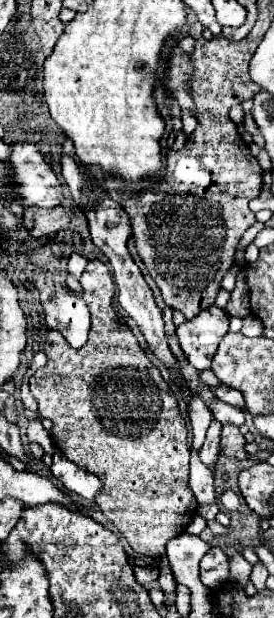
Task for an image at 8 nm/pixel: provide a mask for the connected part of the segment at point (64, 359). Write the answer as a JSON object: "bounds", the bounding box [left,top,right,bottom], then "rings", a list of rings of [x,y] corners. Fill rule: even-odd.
{"bounds":[29,261,197,559],"rings":[[[89,261],[79,283],[83,289],[81,299],[91,309],[89,341],[81,349],[73,349],[61,339],[61,333],[48,329],[43,351],[49,361],[29,379],[31,395],[39,403],[39,415],[53,423],[51,439],[57,451],[103,481],[105,489],[97,495],[97,507],[123,533],[135,553],[157,559],[165,555],[167,541],[183,533],[197,513],[197,501],[189,489],[187,421],[179,411],[169,383],[147,359],[131,329],[115,313],[113,297],[117,287],[113,285],[109,269],[101,261]]]}

